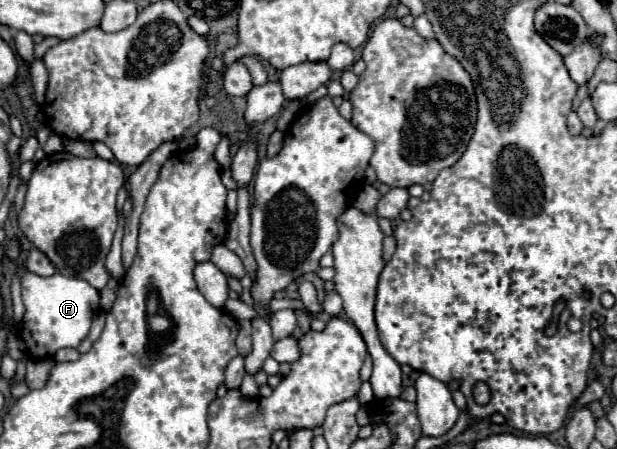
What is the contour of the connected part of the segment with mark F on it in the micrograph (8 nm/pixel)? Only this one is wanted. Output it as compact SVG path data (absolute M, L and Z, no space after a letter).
M26 271L22 275L22 301L26 311L22 317L20 337L24 339L30 357L50 359L58 349L76 349L90 333L90 323L98 309L98 299L98 291L84 279L68 279L60 273L40 277Z

